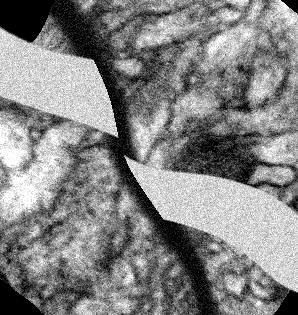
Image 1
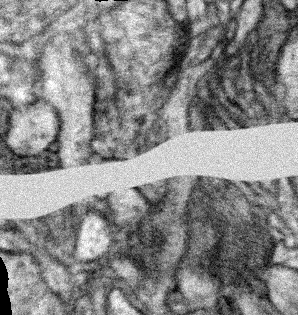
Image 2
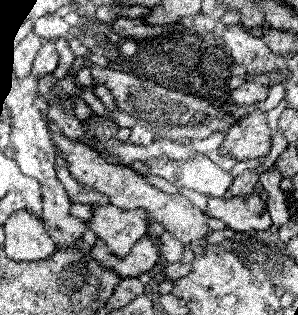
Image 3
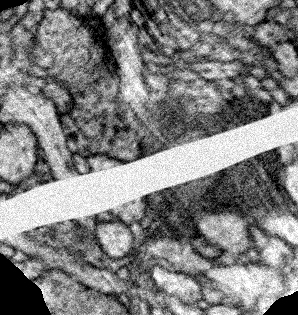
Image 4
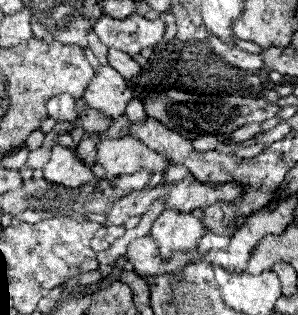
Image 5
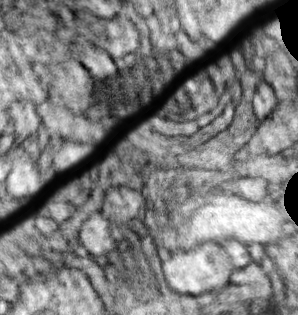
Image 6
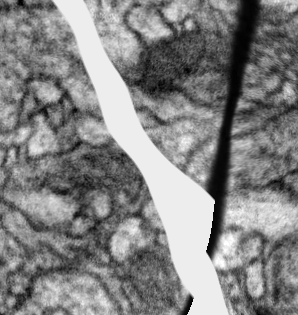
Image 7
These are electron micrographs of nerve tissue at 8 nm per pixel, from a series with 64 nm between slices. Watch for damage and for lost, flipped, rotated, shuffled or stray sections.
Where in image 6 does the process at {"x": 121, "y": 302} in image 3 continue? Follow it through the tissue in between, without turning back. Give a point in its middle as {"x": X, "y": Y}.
{"x": 95, "y": 274}

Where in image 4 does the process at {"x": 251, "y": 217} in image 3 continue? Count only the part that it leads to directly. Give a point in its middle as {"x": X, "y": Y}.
{"x": 243, "y": 285}

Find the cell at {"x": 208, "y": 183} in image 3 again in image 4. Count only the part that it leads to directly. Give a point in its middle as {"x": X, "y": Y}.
{"x": 229, "y": 233}

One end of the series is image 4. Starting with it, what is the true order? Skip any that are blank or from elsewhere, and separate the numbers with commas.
4, 2, 1, 7, 6, 5, 3

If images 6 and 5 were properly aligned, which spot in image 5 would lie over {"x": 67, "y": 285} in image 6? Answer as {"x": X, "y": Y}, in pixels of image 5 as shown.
{"x": 106, "y": 296}

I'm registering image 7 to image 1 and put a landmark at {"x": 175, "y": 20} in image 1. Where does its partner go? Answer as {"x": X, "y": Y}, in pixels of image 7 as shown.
{"x": 23, "y": 200}

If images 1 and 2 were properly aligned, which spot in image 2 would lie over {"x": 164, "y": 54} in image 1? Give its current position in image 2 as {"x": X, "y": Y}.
{"x": 139, "y": 297}

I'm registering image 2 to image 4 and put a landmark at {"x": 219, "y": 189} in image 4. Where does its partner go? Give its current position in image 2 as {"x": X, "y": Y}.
{"x": 211, "y": 258}

